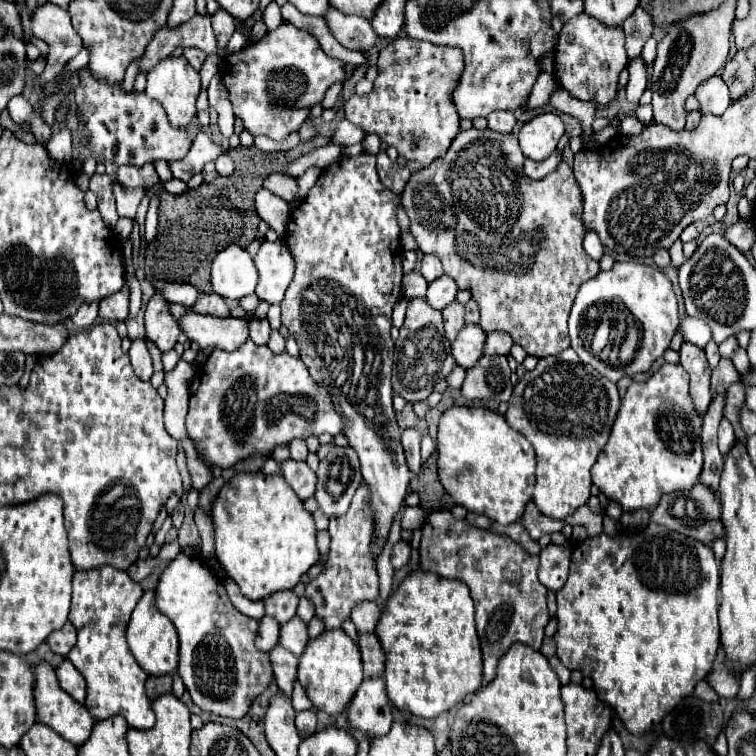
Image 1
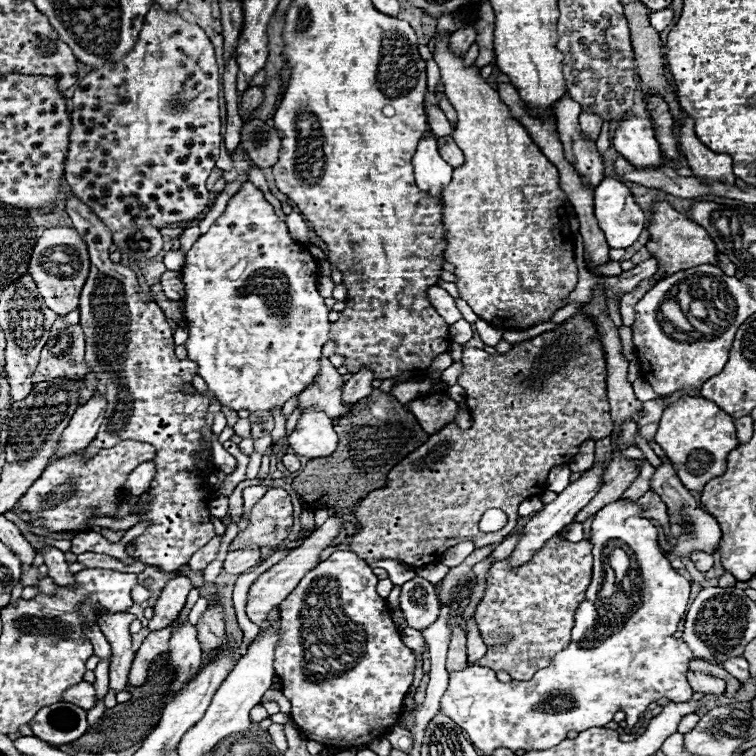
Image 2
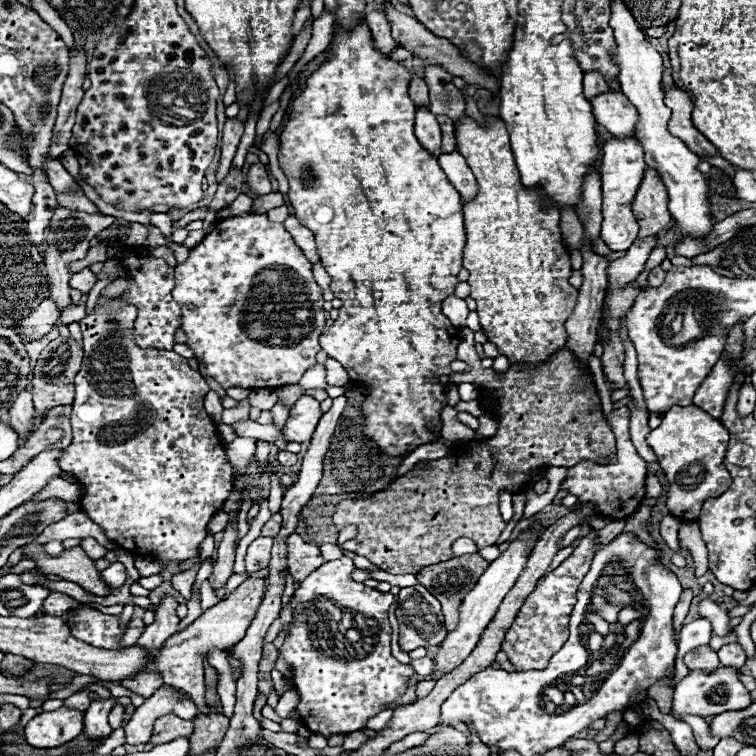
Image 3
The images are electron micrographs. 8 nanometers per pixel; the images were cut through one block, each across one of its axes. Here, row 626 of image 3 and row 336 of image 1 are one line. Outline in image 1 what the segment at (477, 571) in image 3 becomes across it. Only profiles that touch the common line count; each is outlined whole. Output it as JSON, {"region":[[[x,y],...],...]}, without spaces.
{"region":[[[452,302],[442,310],[442,318],[444,318],[444,330],[446,330],[446,338],[450,342],[454,342],[456,334],[460,332],[460,328],[464,326],[464,306],[460,302]]]}

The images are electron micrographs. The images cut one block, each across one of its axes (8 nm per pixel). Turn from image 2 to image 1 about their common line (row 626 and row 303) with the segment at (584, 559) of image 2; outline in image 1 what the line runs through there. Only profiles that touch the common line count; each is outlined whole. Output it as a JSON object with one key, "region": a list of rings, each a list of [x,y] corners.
{"region":[[[470,128],[470,130],[464,130],[460,132],[448,152],[440,158],[436,158],[430,166],[426,166],[424,170],[420,170],[418,174],[412,174],[410,182],[406,184],[404,192],[402,192],[402,204],[404,204],[404,210],[412,222],[410,226],[410,232],[412,236],[416,238],[420,250],[424,254],[436,254],[444,266],[444,272],[448,276],[452,276],[456,282],[458,282],[458,288],[468,288],[472,290],[472,298],[478,302],[480,306],[480,326],[484,332],[506,332],[510,334],[510,338],[514,340],[514,344],[520,344],[530,356],[536,356],[536,358],[544,358],[544,356],[552,356],[552,354],[560,354],[562,350],[570,348],[570,338],[568,338],[568,314],[570,314],[570,308],[572,308],[572,302],[574,302],[574,296],[580,288],[580,284],[584,284],[586,280],[594,278],[600,268],[598,268],[598,262],[592,260],[584,248],[582,248],[582,238],[586,234],[584,226],[582,226],[582,194],[580,194],[580,188],[576,184],[576,178],[572,174],[572,168],[562,162],[558,164],[558,170],[550,172],[546,178],[542,180],[528,180],[524,178],[518,170],[522,170],[522,162],[524,162],[524,154],[518,146],[518,140],[514,134],[496,134],[492,130],[476,130],[476,128]]]}

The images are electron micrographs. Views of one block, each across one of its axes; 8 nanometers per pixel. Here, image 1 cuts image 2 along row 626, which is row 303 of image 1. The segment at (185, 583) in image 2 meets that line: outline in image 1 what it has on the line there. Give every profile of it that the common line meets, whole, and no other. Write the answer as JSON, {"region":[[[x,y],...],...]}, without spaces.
{"region":[[[154,294],[154,298],[148,302],[144,326],[146,326],[146,338],[154,342],[154,346],[160,352],[168,352],[174,348],[180,330],[174,316],[168,312],[166,300],[160,294]]]}

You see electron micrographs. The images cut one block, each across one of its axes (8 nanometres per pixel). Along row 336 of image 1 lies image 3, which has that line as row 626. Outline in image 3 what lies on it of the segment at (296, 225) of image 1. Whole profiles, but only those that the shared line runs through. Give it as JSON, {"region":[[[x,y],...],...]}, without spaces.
{"region":[[[340,558],[324,562],[314,570],[294,592],[294,626],[290,636],[284,640],[280,654],[292,666],[294,686],[300,692],[298,714],[300,720],[314,732],[330,738],[332,734],[350,734],[362,730],[366,720],[384,710],[388,702],[398,700],[406,692],[406,680],[414,674],[412,666],[400,664],[390,652],[392,628],[388,622],[388,608],[394,602],[390,592],[382,594],[362,582],[350,580],[354,562]]]}

